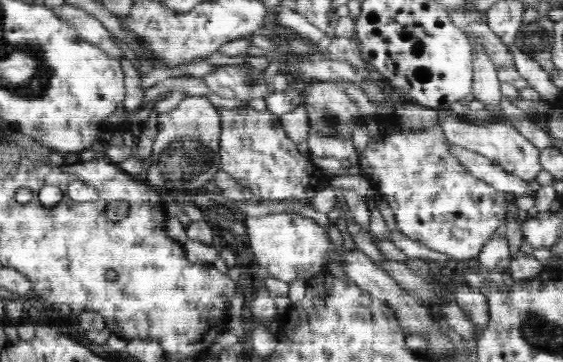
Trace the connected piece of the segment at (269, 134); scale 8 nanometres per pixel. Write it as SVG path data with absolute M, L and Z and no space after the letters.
M251 107L238 109L219 109L221 170L249 188L259 201L299 200L303 204L310 204L318 191L309 183L317 172L311 158L299 152L295 143L287 137L279 117L268 111L257 112Z

